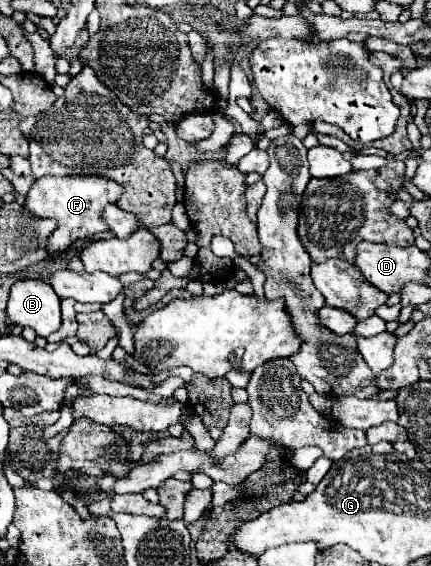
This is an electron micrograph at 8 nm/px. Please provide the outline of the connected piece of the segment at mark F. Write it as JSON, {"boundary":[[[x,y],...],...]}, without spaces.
{"boundary":[[[44,176],[34,182],[26,196],[26,210],[40,218],[56,218],[58,228],[50,236],[50,258],[68,250],[68,246],[86,236],[94,236],[106,230],[102,222],[102,210],[106,204],[116,202],[122,196],[122,186],[102,176]]]}

